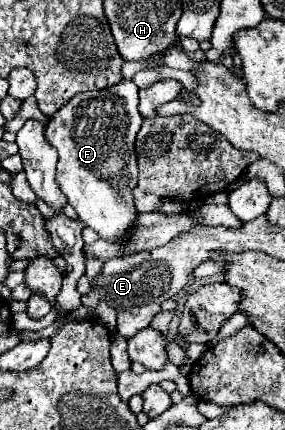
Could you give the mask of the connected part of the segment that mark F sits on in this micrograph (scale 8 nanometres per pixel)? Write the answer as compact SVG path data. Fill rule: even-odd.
M120 82L100 92L82 92L66 102L46 124L46 140L58 150L56 184L68 198L68 204L76 210L78 220L98 232L104 240L124 238L132 228L138 212L134 208L132 190L136 188L138 166L134 152L134 138L140 130L142 116L138 112L138 86L134 82Z

